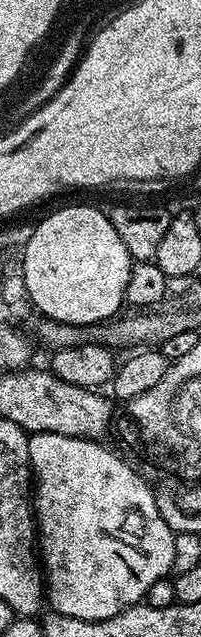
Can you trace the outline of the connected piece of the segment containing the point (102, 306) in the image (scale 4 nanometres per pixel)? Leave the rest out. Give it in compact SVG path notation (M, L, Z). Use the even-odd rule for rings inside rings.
M67 205L49 214L40 225L34 226L32 237L21 254L23 285L27 288L28 299L43 312L46 320L57 321L61 325L90 327L110 322L118 314L115 312L124 308L132 264L129 251L125 251L125 243L121 243L121 235L113 231L110 216L91 205Z

